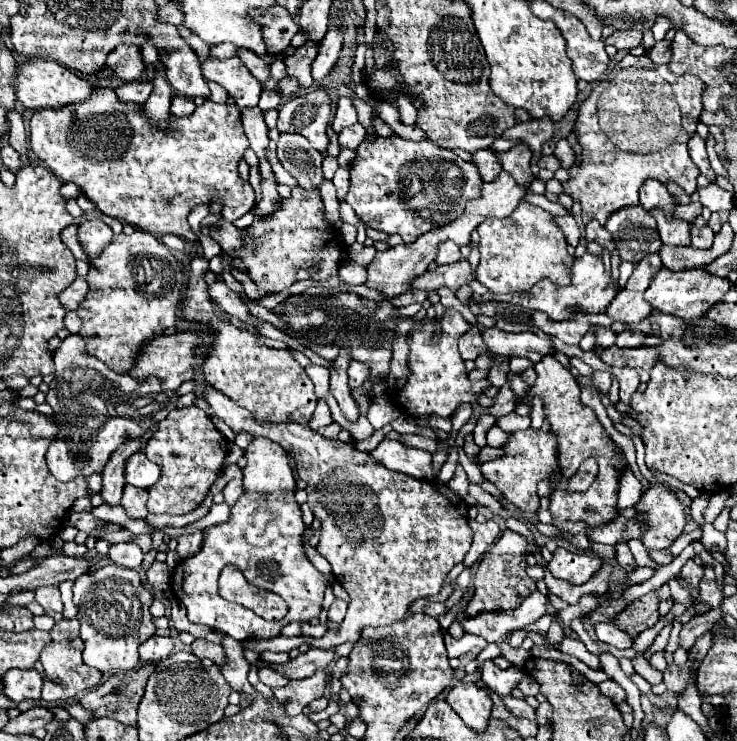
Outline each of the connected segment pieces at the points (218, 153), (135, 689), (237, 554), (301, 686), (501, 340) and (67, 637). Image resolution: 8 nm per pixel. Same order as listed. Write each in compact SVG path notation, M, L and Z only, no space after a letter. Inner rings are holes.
M97 89L91 99L81 105L65 109L41 109L31 117L31 149L47 163L49 171L61 181L73 181L81 193L93 201L103 213L131 223L153 235L179 235L189 241L197 241L197 235L187 223L189 211L199 203L223 203L223 217L237 221L255 203L251 185L245 185L239 177L237 165L249 141L241 129L241 113L237 105L205 101L189 117L171 117L167 129L151 125L143 115L143 107L135 103L121 103L113 89Z
M145 663L129 673L113 673L105 683L93 687L83 695L79 705L91 711L93 719L111 717L125 725L137 723L137 705L143 697L147 677L153 673L155 665Z
M255 437L245 449L245 459L245 491L231 507L231 519L223 525L205 529L201 551L179 561L171 577L171 591L187 607L191 623L207 625L237 641L271 639L277 637L281 627L291 621L301 623L311 617L319 617L323 591L329 585L329 579L313 567L303 551L301 535L305 531L305 523L301 507L295 501L295 473L289 455L281 449L281 445L265 437ZM229 563L241 569L251 585L279 593L287 601L289 613L281 621L265 621L261 617L251 617L251 611L245 611L245 607L225 601L217 591L217 577Z
M319 669L315 671L311 677L307 679L297 679L291 681L289 685L285 685L283 689L273 689L275 697L279 699L279 703L285 705L285 711L289 717L295 717L303 711L305 705L309 705L313 699L323 697L325 695L325 687L327 687L327 679L329 679L329 671L327 669Z
M487 327L481 331L481 337L487 345L489 353L497 355L517 355L517 357L527 357L533 363L537 363L543 355L553 353L551 341L541 339L535 333L505 333L497 327Z
M63 619L59 623L55 623L55 627L49 631L53 643L41 653L41 663L45 667L45 673L47 673L47 681L43 683L43 699L47 703L55 703L55 701L65 701L65 699L71 699L87 689L91 689L93 685L97 685L103 675L85 665L83 663L83 641L79 637L79 623L75 619Z

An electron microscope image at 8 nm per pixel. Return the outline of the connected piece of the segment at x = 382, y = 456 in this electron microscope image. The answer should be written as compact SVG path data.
M381 441L373 451L371 457L385 465L387 469L411 475L415 479L435 479L437 473L431 469L431 453L407 447L401 441Z

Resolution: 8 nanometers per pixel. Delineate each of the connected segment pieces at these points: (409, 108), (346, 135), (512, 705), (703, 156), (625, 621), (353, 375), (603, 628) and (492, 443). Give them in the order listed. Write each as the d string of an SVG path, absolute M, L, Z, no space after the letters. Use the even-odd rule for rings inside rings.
M389 91L387 94L391 95L391 97L395 97L401 122L404 125L414 125L417 121L417 110L415 110L415 107L410 101L395 91Z
M355 123L355 125L351 125L339 133L339 145L347 147L347 149L357 149L361 139L365 137L365 133L367 133L365 127L361 123Z
M509 695L509 697L503 697L503 701L515 717L525 717L531 723L537 723L537 709L533 709L525 699L515 699L513 695Z
M695 135L693 139L689 139L689 153L691 153L691 159L695 161L695 165L699 165L701 173L703 173L709 181L713 181L713 179L715 179L715 171L713 171L711 165L709 165L707 151L705 151L705 141L703 141L699 135Z
M651 591L643 597L643 601L635 601L627 611L617 613L617 625L621 629L627 629L629 635L637 637L643 629L653 627L659 621L659 613L657 613L657 593Z
M351 361L349 363L349 387L359 387L363 385L363 381L369 377L369 367L367 363L361 363L361 361Z
M597 623L595 631L597 631L599 641L613 645L613 647L619 647L619 649L627 649L633 643L631 637L625 631L617 629L613 623Z
M493 425L489 431L487 431L487 445L489 447L501 447L505 441L507 441L507 433L501 431L497 425Z

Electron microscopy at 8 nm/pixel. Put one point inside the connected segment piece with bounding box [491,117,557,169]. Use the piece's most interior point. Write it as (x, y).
(535, 132)

